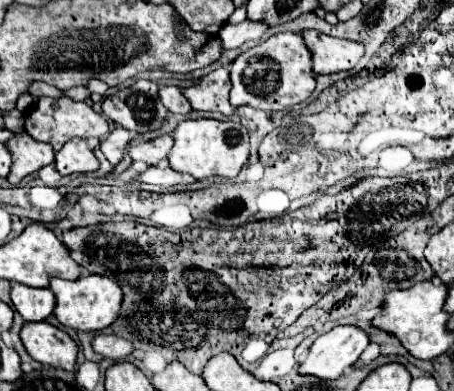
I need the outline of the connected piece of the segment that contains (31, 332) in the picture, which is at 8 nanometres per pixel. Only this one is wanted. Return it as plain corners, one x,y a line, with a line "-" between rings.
46,321
24,323
20,331
20,339
32,359
74,371
78,347
66,331

